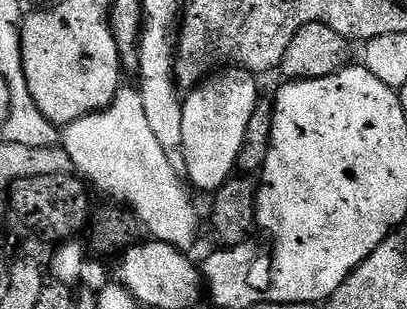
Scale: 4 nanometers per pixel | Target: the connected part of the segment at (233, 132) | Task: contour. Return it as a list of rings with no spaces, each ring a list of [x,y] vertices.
[[[221,69],[210,74],[204,82],[184,96],[181,104],[183,109],[181,152],[185,158],[184,172],[194,188],[197,186],[201,191],[215,193],[234,174],[249,122],[259,111],[257,79],[258,76],[252,71]]]

